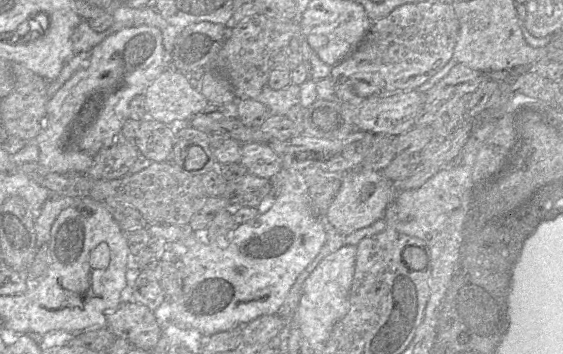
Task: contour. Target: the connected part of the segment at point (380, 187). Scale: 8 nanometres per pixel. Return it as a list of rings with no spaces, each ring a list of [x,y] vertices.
[[[355,169],[347,172],[341,187],[331,203],[328,211],[328,221],[337,231],[349,235],[359,229],[370,226],[384,217],[389,204],[395,200],[394,185],[381,171]]]

